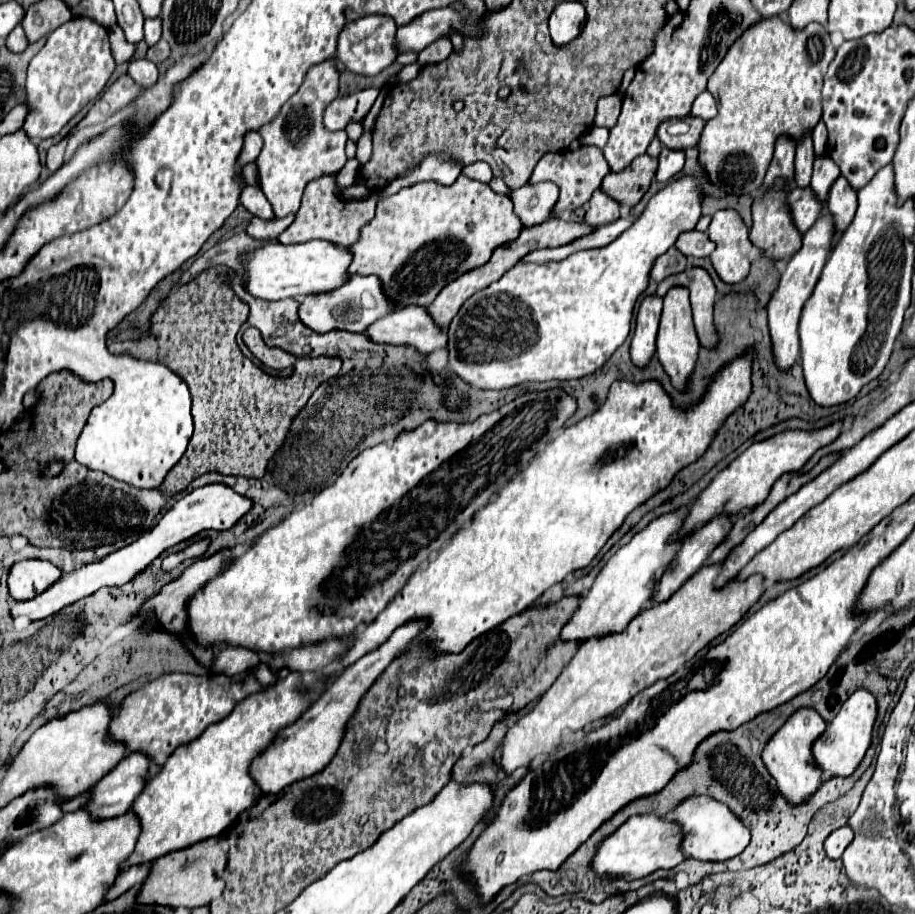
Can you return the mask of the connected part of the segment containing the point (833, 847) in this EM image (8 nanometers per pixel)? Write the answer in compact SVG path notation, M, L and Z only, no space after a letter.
M848 825L832 831L832 835L824 843L824 849L826 849L828 857L830 859L840 859L842 853L844 853L844 849L852 843L852 839L854 839L854 831Z

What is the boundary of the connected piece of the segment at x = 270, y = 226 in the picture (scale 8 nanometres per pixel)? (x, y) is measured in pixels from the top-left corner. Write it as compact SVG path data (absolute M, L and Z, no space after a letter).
M288 215L284 219L274 219L274 221L262 221L262 219L250 219L246 233L254 239L262 239L262 241L274 241L286 227L290 227L290 223L294 221L294 215Z

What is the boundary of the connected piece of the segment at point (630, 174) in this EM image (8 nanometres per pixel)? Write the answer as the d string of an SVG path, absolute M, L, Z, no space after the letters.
M640 155L624 171L608 173L602 181L602 191L620 205L634 207L648 191L656 169L658 169L658 159L650 155Z

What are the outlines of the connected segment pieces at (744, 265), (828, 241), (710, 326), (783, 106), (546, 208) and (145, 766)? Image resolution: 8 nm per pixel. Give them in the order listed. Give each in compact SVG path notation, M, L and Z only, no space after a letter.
M732 209L718 211L708 227L708 237L716 243L710 255L712 267L726 285L742 283L750 273L750 251L748 227L740 215Z
M824 213L812 227L810 231L804 235L802 241L802 249L788 261L782 279L776 287L776 291L772 293L770 301L768 301L768 329L770 329L770 339L772 339L772 357L776 361L776 367L780 367L780 371L790 371L792 365L798 361L798 353L800 353L800 345L798 345L798 321L800 321L800 313L802 307L806 303L806 299L812 295L814 285L820 279L822 267L830 255L834 243L834 223L832 223L832 215Z
M688 267L684 273L678 273L678 275L664 279L658 285L658 297L664 297L672 287L678 287L678 285L686 287L690 291L694 325L696 325L696 333L700 337L700 345L706 349L716 347L718 333L714 327L714 317L712 317L716 287L714 287L710 275L704 269Z
M780 17L758 21L730 47L728 55L708 81L708 91L718 103L718 115L704 125L702 139L698 143L698 161L712 185L738 197L760 191L766 169L772 161L776 139L786 135L792 141L798 141L804 131L812 131L820 121L822 77L832 63L834 53L836 49L830 43L830 35L820 23L810 23L800 31Z
M493 177L489 186L496 193L509 195L514 203L514 211L524 223L524 227L534 227L534 225L548 221L558 201L558 187L550 181L536 183L536 185L524 185L520 189L512 190L502 179Z
M132 753L90 789L90 799L82 807L92 819L120 817L130 809L148 777L150 759L142 753Z

